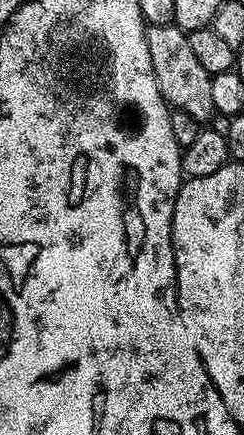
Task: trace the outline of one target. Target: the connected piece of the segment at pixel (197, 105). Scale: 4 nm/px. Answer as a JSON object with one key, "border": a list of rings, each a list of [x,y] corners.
{"border":[[[174,23],[155,24],[146,27],[145,37],[147,51],[151,54],[151,66],[155,70],[155,82],[166,104],[170,109],[191,114],[191,118],[196,120],[212,121],[215,116],[213,111],[215,101],[211,99],[211,76],[195,59],[195,53],[191,50],[189,33]]]}

